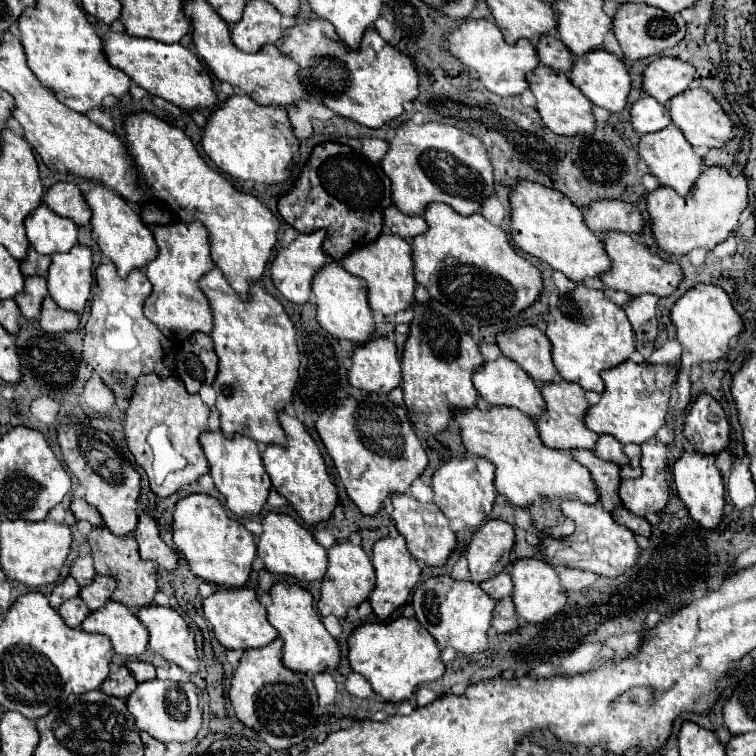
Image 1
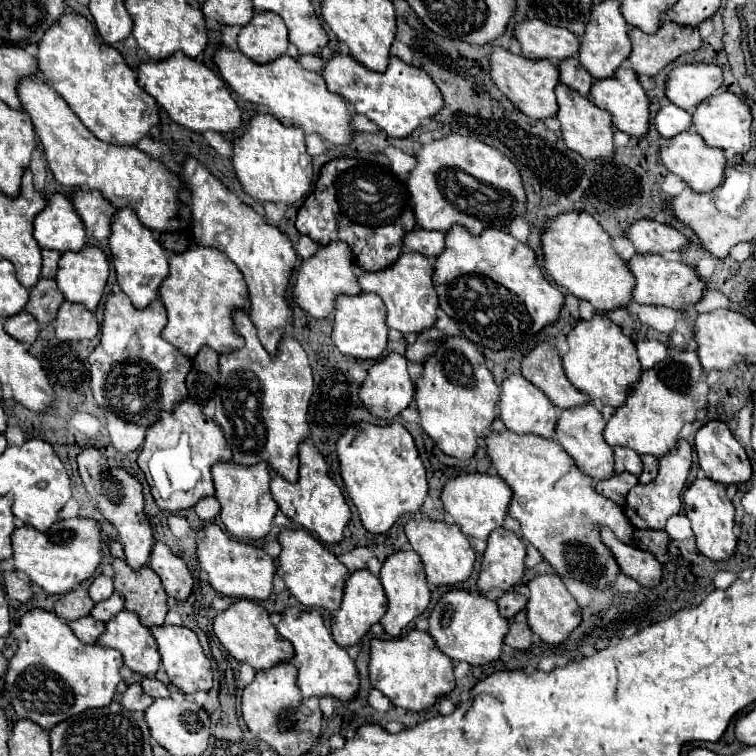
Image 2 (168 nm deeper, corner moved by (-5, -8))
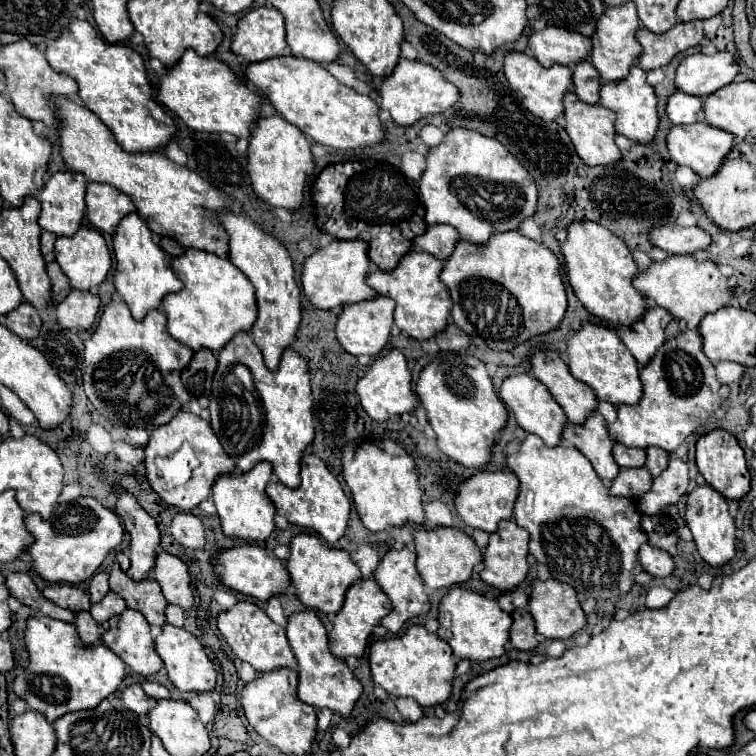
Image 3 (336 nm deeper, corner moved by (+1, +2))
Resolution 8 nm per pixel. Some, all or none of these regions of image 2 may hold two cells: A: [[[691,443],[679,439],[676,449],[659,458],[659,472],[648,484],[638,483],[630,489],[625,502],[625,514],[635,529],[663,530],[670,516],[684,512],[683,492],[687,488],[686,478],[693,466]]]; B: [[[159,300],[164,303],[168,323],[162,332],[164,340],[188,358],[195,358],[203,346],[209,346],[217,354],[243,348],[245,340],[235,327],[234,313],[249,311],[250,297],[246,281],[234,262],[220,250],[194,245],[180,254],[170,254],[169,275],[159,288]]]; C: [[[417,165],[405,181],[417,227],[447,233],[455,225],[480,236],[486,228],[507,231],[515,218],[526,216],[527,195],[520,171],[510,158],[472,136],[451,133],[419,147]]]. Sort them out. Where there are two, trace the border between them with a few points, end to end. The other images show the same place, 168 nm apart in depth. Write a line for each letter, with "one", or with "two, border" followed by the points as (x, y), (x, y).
A: one
B: one
C: one

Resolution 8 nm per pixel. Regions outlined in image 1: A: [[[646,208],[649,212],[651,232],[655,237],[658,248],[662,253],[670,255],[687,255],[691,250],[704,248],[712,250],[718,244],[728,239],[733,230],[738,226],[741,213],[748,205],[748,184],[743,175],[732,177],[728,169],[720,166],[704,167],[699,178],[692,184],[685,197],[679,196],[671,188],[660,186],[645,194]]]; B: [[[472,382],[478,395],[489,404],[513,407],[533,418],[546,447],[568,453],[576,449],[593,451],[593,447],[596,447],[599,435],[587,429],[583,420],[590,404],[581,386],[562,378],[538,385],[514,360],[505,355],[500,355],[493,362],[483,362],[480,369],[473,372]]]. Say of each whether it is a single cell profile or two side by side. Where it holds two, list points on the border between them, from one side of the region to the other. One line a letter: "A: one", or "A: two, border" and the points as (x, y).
A: one
B: two, border (538, 385), (538, 390), (545, 405), (544, 410), (533, 418)

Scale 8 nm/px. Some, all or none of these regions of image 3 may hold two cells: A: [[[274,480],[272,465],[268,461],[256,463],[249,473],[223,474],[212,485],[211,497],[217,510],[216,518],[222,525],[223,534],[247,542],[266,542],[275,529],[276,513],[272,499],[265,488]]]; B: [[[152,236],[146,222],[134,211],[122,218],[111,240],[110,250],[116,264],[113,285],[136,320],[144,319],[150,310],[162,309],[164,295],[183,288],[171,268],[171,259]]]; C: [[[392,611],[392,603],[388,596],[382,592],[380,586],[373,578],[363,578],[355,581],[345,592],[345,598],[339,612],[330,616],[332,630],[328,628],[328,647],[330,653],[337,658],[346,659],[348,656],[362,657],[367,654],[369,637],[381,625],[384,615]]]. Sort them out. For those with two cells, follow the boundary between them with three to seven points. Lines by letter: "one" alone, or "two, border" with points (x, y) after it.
A: one
B: one
C: one

